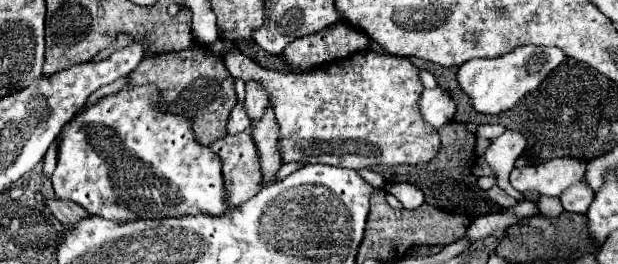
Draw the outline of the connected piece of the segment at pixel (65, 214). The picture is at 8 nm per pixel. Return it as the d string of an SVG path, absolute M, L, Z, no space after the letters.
M46 199L46 205L50 207L50 211L54 213L54 217L68 225L72 229L72 225L78 225L84 217L90 217L90 213L86 213L84 209L80 209L80 205L72 203L72 201L58 201L58 199Z

